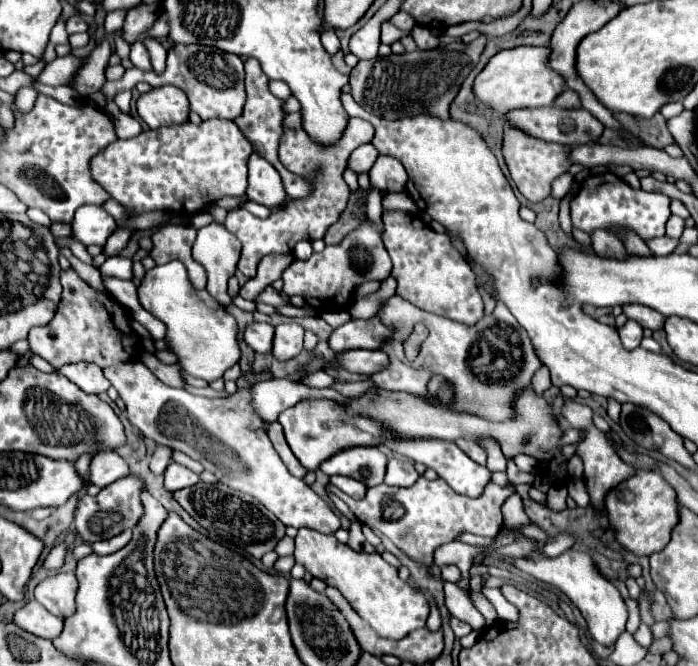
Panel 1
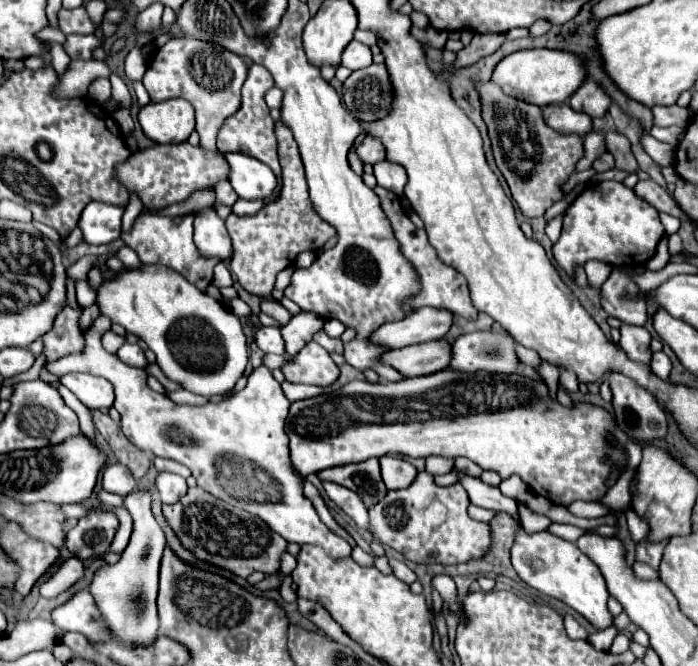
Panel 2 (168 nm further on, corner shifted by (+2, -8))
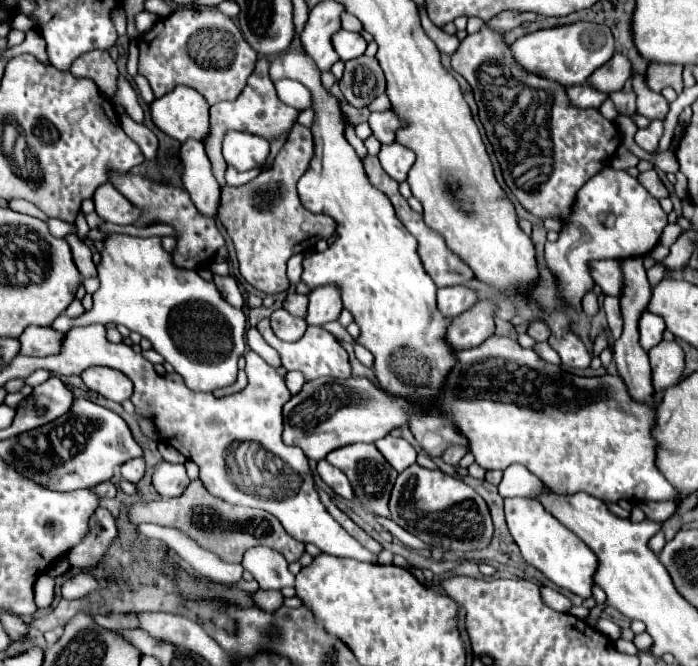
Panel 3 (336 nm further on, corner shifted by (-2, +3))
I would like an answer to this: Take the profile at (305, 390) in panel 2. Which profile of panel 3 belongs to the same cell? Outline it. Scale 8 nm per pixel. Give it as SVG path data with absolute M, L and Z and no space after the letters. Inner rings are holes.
M287 372L287 376L285 376L285 382L287 382L287 388L289 388L289 392L291 394L297 394L301 388L303 388L303 384L305 384L305 376L301 374L301 372Z

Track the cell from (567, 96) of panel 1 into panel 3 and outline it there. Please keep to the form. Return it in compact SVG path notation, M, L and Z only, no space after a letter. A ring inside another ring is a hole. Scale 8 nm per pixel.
M615 54L607 64L603 64L601 68L597 68L589 78L587 84L593 86L599 92L611 94L623 88L625 80L631 76L631 66L629 60L621 54Z

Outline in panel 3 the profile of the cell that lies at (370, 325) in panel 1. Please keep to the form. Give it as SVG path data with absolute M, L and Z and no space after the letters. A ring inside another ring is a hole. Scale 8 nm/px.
M461 286L461 288L441 288L441 290L437 290L437 310L443 316L447 316L447 318L455 318L455 316L463 314L475 302L477 302L475 292L469 290L467 286Z

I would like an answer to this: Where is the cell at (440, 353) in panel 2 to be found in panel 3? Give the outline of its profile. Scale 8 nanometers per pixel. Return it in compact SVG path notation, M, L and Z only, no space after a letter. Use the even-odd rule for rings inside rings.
M477 302L473 308L455 316L449 322L447 332L445 332L445 342L453 350L465 350L465 348L479 346L495 332L493 312L495 312L495 304Z

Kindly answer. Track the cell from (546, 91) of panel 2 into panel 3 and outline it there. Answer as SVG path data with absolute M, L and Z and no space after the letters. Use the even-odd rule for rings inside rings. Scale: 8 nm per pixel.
M575 22L567 26L525 34L511 44L511 54L513 60L527 72L559 82L563 86L575 86L575 84L583 84L593 74L593 70L603 66L613 56L613 36L607 26L599 24L597 30L597 24ZM581 34L583 34L583 44L581 44Z

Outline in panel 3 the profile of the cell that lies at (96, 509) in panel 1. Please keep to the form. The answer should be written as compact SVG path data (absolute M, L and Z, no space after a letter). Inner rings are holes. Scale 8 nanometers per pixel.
M97 508L89 520L89 532L85 538L69 552L71 566L77 568L91 568L95 566L103 554L107 552L111 540L117 536L115 518L107 508Z

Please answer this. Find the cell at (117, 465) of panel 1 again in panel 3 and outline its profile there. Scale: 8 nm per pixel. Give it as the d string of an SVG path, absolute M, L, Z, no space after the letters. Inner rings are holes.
M131 458L121 466L121 476L133 484L137 484L145 474L145 462L143 458Z

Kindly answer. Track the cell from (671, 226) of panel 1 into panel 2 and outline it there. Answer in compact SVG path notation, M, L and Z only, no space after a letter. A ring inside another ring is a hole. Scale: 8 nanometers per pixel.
M663 239L663 241L657 245L657 251L655 251L655 255L653 255L651 263L647 263L647 265L645 265L645 269L647 269L647 271L659 271L659 269L663 269L667 263L669 263L667 239Z

